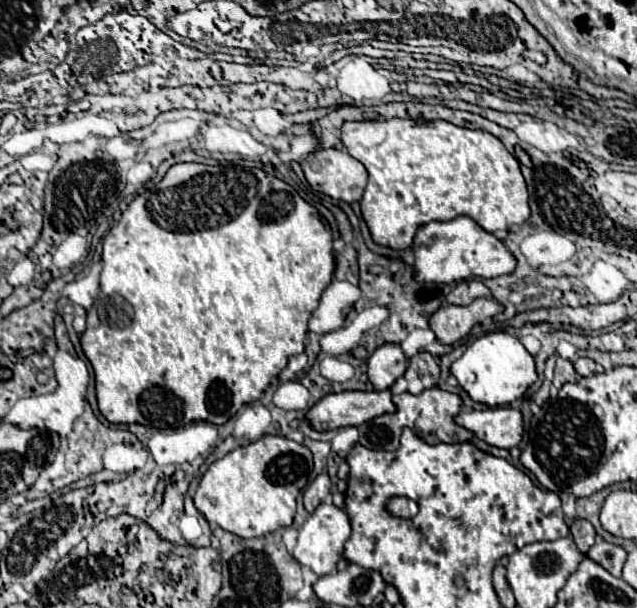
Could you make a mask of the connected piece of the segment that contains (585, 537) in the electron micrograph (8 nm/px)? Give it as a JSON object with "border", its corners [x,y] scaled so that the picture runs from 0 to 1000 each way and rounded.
{"border":[[[904,852],[904,855],[898,859],[895,878],[898,878],[898,885],[901,885],[901,891],[904,891],[904,898],[907,898],[907,905],[911,905],[914,911],[920,911],[920,908],[926,905],[926,898],[932,895],[932,882],[936,882],[932,865],[929,865],[926,859],[914,855],[914,852]]]}

